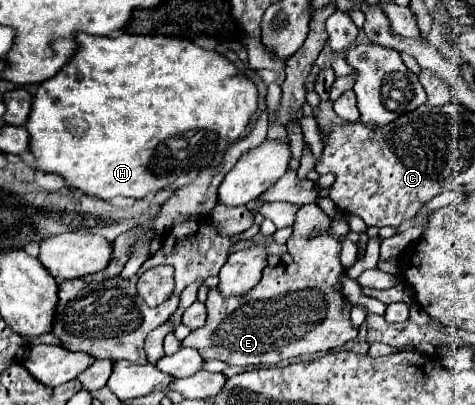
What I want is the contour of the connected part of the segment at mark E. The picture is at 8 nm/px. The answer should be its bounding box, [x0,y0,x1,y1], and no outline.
[182,204,358,366]

